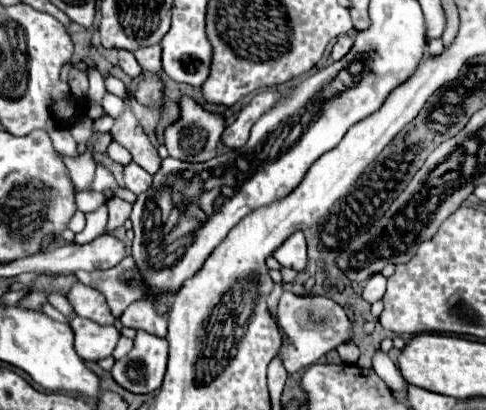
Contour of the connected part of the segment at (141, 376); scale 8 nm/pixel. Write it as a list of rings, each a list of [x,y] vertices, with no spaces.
[[[138,330],[132,352],[116,360],[112,376],[126,390],[146,394],[160,388],[166,372],[166,362],[168,362],[168,340]]]

